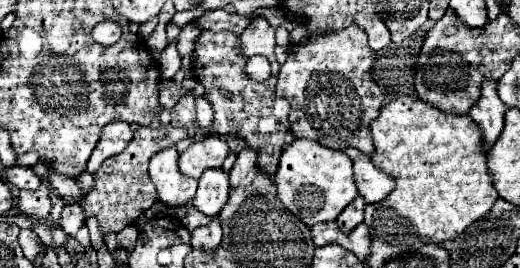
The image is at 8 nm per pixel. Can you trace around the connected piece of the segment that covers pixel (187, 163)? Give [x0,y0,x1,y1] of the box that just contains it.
[180,136,230,178]

